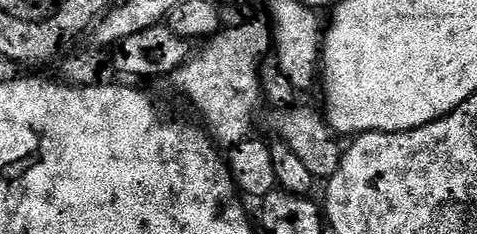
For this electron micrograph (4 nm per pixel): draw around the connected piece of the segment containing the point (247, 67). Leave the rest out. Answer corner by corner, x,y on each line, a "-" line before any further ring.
239,21
236,28
223,28
205,43
202,51
187,58
184,65
172,75
172,83
190,101
190,106
199,114
201,125
207,134
214,139
215,146
229,148
240,144
251,137
254,126
254,113
258,110
258,102
263,101
262,59
267,57
272,50
272,30
265,21
246,22

